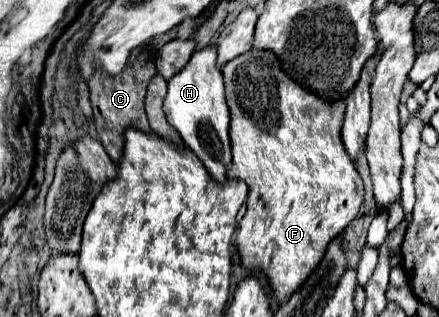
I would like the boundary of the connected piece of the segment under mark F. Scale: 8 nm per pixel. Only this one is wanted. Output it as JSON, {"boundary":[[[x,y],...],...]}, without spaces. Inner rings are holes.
{"boundary":[[[249,50],[227,62],[223,68],[227,104],[231,110],[231,154],[233,162],[227,178],[243,180],[249,186],[247,214],[243,216],[235,244],[245,268],[259,268],[267,274],[277,300],[295,292],[323,258],[327,244],[359,214],[363,202],[363,182],[341,142],[345,98],[321,100],[283,72],[277,56],[267,50]]]}

